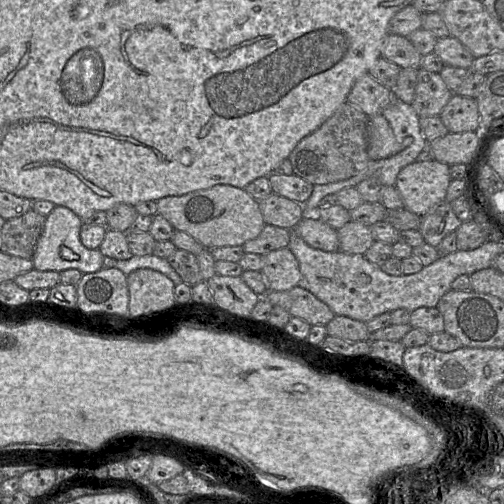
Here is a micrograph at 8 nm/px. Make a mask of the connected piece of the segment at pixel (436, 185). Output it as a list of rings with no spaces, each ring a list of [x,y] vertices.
[[[414,161],[398,174],[397,188],[403,207],[422,217],[446,200],[452,178],[450,166],[432,161]]]

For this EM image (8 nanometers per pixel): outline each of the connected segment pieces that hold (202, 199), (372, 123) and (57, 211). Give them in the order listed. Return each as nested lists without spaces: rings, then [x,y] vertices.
[[[214,185],[181,196],[163,197],[157,201],[158,214],[171,223],[175,231],[182,231],[206,249],[225,246],[243,246],[256,238],[265,224],[260,203],[244,188],[231,185]]]
[[[382,115],[369,117],[368,156],[371,160],[391,157],[401,151],[388,120]]]
[[[55,206],[50,214],[46,216],[43,230],[31,258],[34,269],[56,272],[77,269],[83,274],[95,273],[101,270],[105,256],[99,249],[89,249],[83,245],[80,238],[82,224],[82,218],[69,208]]]

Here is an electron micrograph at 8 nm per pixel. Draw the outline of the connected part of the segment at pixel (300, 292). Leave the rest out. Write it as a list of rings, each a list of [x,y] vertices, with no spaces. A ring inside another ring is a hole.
[[[300,285],[286,291],[268,291],[261,297],[267,297],[273,306],[281,306],[292,317],[300,318],[311,326],[327,325],[335,317],[325,303]]]

